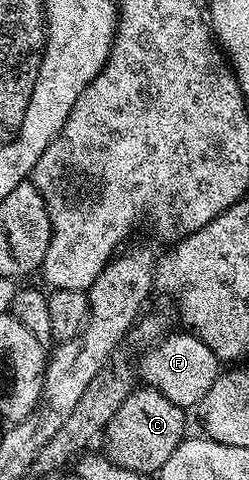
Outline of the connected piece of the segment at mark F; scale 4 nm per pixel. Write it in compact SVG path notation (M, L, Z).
M179 330L176 336L174 334L164 336L162 340L154 346L148 347L147 350L148 352L140 358L139 364L137 363L138 379L146 387L156 388L169 402L173 402L184 410L190 410L194 404L195 407L202 405L203 399L209 394L209 390L213 386L213 382L221 375L221 361L215 357L213 350L209 350L209 346L205 346L205 342L201 342L186 330Z

